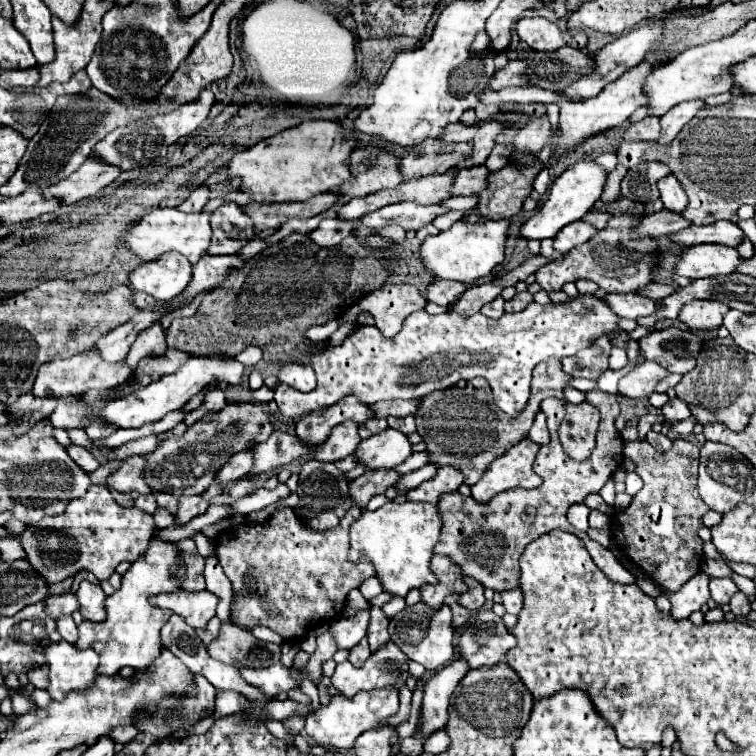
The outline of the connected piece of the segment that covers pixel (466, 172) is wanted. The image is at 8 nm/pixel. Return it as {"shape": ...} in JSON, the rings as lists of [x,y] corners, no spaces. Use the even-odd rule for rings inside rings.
{"shape":[[[473,166],[473,168],[459,168],[455,172],[453,184],[449,186],[451,196],[469,196],[473,192],[481,192],[487,186],[487,168],[485,166]]]}

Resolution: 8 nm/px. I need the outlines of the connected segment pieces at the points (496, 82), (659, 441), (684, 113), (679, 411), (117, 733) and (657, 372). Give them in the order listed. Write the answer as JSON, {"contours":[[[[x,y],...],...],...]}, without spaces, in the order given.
{"contours":[[[[511,60],[507,62],[505,68],[497,70],[493,80],[489,82],[489,88],[493,90],[501,90],[507,86],[527,86],[529,78],[527,78],[527,60]]],[[[651,430],[645,438],[647,438],[647,442],[649,442],[653,448],[657,448],[659,452],[665,452],[665,450],[669,450],[669,448],[673,446],[673,442],[671,442],[665,434],[661,434],[661,432],[653,432],[653,430]]],[[[689,100],[689,102],[681,102],[677,106],[671,108],[671,112],[667,112],[665,116],[661,116],[661,124],[663,124],[663,136],[659,138],[659,142],[671,142],[681,128],[701,110],[705,108],[703,100]]],[[[679,396],[673,398],[673,400],[669,400],[669,402],[661,408],[661,412],[663,412],[663,416],[665,416],[667,422],[679,422],[679,420],[685,420],[685,418],[691,416],[689,406],[687,406],[685,400],[681,400]]],[[[117,726],[117,728],[113,728],[111,730],[111,738],[115,740],[115,742],[121,742],[121,744],[127,744],[131,738],[135,738],[139,734],[139,730],[135,728],[135,726]]],[[[645,362],[643,366],[635,368],[627,376],[619,380],[619,394],[631,398],[631,400],[645,400],[653,394],[655,386],[667,378],[669,372],[655,362]]]]}

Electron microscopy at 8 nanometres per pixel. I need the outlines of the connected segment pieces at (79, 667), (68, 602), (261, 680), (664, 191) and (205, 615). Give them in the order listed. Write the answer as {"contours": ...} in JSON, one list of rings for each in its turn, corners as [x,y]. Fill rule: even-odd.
{"contours":[[[[65,640],[49,644],[45,650],[49,664],[49,688],[47,692],[55,700],[63,700],[73,690],[87,690],[95,682],[99,654],[89,648],[81,650]]],[[[73,590],[69,592],[63,592],[63,594],[53,594],[49,596],[47,600],[47,614],[51,618],[59,618],[59,616],[65,616],[65,614],[73,614],[77,608],[79,608],[79,600],[75,596]]],[[[233,664],[233,666],[239,670],[241,678],[247,684],[259,688],[265,696],[271,696],[271,698],[277,696],[279,692],[287,692],[287,690],[301,684],[299,680],[293,680],[289,676],[289,668],[285,668],[283,664],[275,664],[275,666],[269,666],[269,668],[261,668],[261,670],[245,668],[241,664]]],[[[673,174],[661,178],[657,182],[657,186],[659,186],[659,192],[661,192],[661,200],[669,210],[683,212],[687,208],[687,194]]],[[[177,590],[171,594],[153,596],[151,604],[173,610],[175,614],[183,616],[187,620],[187,624],[191,624],[193,628],[205,628],[207,622],[215,616],[219,598],[215,594],[211,594],[209,590],[201,590],[201,592]]]]}

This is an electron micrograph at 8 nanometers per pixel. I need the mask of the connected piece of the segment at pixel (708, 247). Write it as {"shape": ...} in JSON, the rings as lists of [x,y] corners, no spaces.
{"shape":[[[699,244],[685,250],[681,256],[675,274],[687,278],[709,278],[709,276],[729,276],[737,272],[743,264],[743,258],[735,248],[727,248],[721,244]]]}

